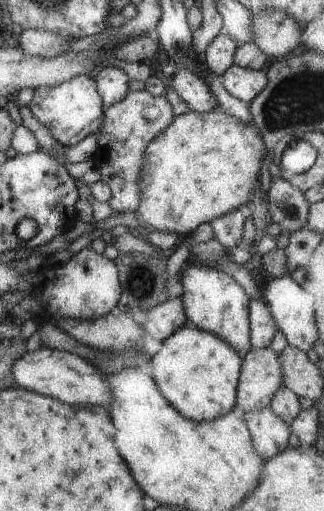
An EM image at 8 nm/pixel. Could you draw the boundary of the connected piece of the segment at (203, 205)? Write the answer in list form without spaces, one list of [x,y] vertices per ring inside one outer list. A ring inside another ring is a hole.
[[[216,109],[200,114],[189,110],[184,114],[174,117],[172,124],[150,142],[145,152],[143,172],[139,180],[141,201],[136,212],[136,216],[140,221],[140,226],[144,227],[149,233],[153,230],[159,230],[162,232],[176,232],[176,234],[188,234],[188,236],[190,236],[193,230],[196,230],[201,224],[211,223],[217,218],[239,209],[244,204],[248,205],[257,185],[260,184],[259,172],[262,170],[262,158],[266,156],[267,151],[268,149],[265,147],[265,142],[254,124],[251,125],[250,123],[237,119],[235,116],[225,113],[224,111]]]

